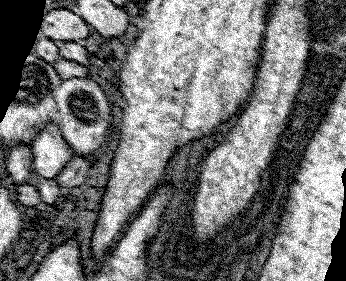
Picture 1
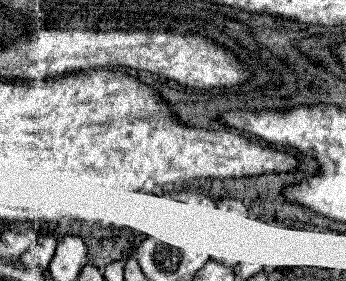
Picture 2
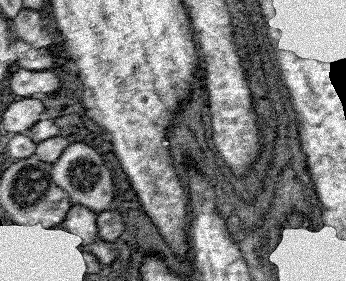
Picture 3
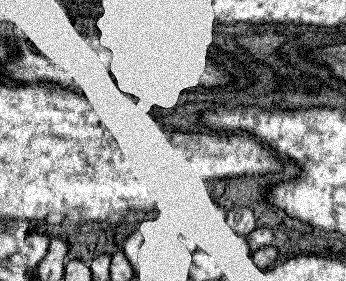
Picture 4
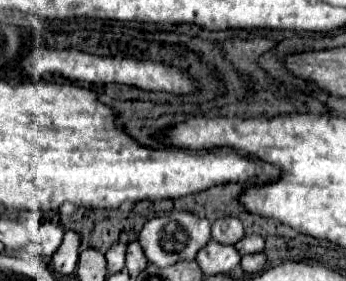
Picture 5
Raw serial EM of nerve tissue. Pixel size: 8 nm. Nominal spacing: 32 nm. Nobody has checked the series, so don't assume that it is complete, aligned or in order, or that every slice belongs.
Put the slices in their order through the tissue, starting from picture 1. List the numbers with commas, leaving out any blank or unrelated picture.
1, 2, 3, 4, 5

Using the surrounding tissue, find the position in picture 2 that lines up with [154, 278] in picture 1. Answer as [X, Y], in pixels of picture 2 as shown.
[309, 100]

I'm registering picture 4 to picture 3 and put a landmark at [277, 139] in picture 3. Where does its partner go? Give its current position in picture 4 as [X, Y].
[217, 38]

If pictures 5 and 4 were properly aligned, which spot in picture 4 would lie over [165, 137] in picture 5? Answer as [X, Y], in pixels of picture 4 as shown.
[186, 121]

